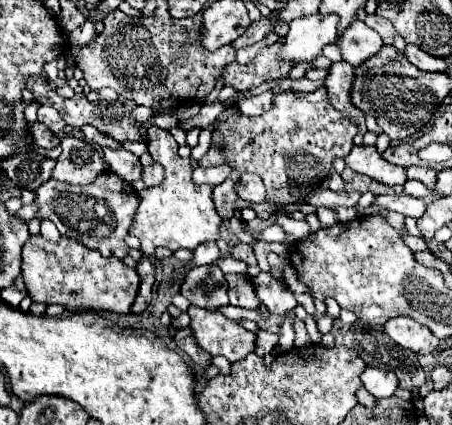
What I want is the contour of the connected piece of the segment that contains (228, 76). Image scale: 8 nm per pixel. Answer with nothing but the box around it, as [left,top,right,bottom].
[221,39,294,91]

